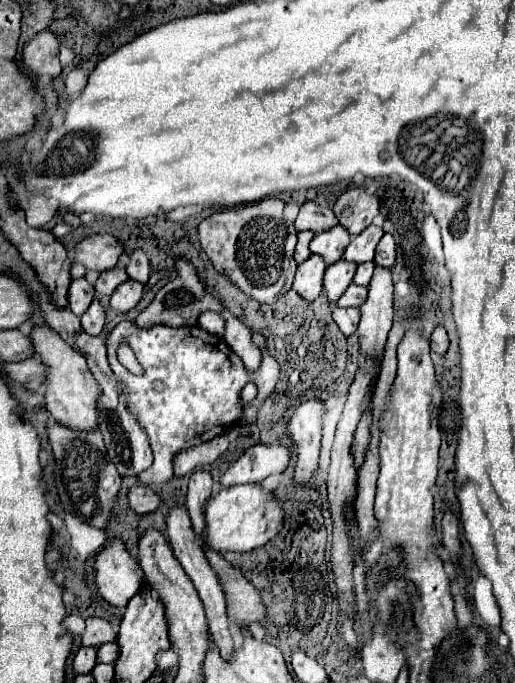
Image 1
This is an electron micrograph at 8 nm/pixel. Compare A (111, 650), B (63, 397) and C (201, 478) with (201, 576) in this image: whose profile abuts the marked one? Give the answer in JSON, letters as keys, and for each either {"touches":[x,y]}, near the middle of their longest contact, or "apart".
{"A":"apart","B":"apart","C":{"touches":[190,520]}}

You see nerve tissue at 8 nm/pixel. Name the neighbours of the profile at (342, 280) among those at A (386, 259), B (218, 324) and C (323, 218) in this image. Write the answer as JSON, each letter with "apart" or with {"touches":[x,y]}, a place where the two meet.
{"A":"apart","B":"apart","C":"apart"}

